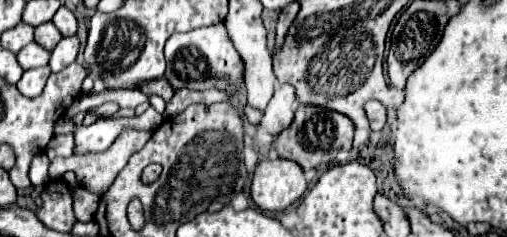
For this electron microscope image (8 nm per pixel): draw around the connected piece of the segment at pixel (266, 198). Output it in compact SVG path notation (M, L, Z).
M269 158L259 162L253 182L251 198L267 212L279 212L297 202L307 190L303 170L297 162L287 158Z

